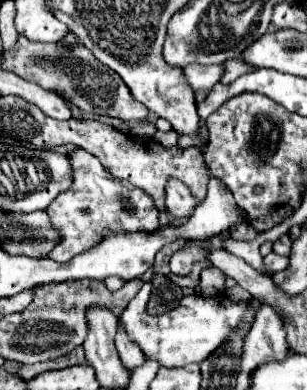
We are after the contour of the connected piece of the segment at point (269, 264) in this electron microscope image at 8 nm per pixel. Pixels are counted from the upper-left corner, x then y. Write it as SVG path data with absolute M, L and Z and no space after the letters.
M270 253L264 257L264 267L268 273L278 273L282 269L286 269L286 265L290 265L290 259L288 257L282 257L282 255L276 255L276 253Z

